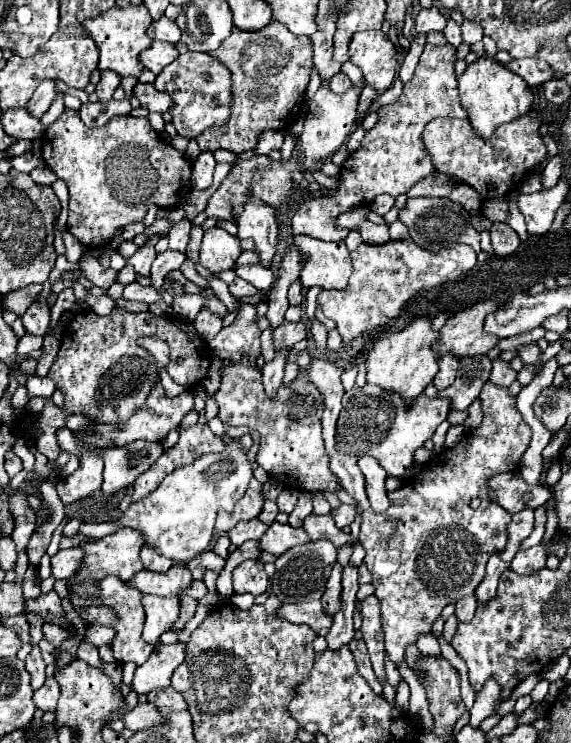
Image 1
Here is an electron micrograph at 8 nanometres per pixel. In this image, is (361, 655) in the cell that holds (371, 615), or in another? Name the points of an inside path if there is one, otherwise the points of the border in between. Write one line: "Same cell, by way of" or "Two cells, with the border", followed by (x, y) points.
Two cells, with the border (363, 639), (365, 641), (367, 650), (369, 651), (372, 667), (375, 671), (376, 677), (382, 683)

